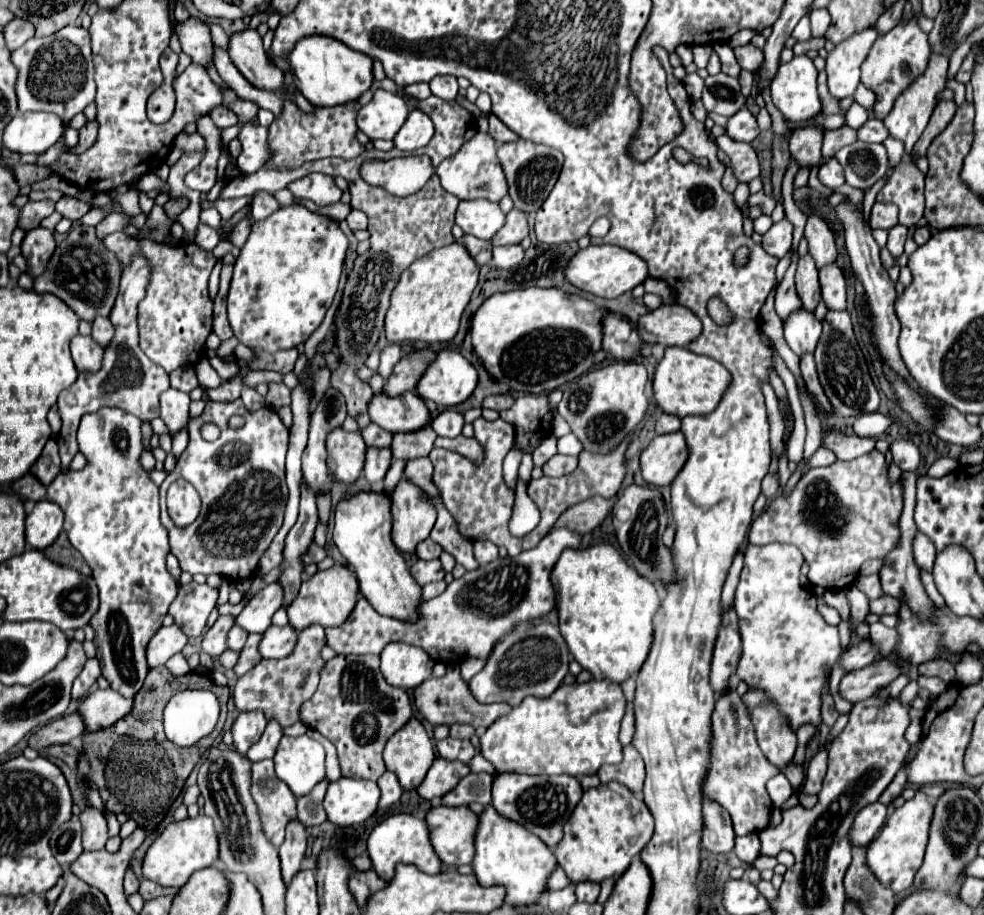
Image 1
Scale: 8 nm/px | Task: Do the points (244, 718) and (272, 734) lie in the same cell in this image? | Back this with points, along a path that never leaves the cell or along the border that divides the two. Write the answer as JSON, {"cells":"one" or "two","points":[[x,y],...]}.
{"cells":"two","points":[[247,754],[247,751],[255,743],[257,743],[257,741],[259,741],[259,739],[263,736],[264,730],[266,729],[268,722]]}

